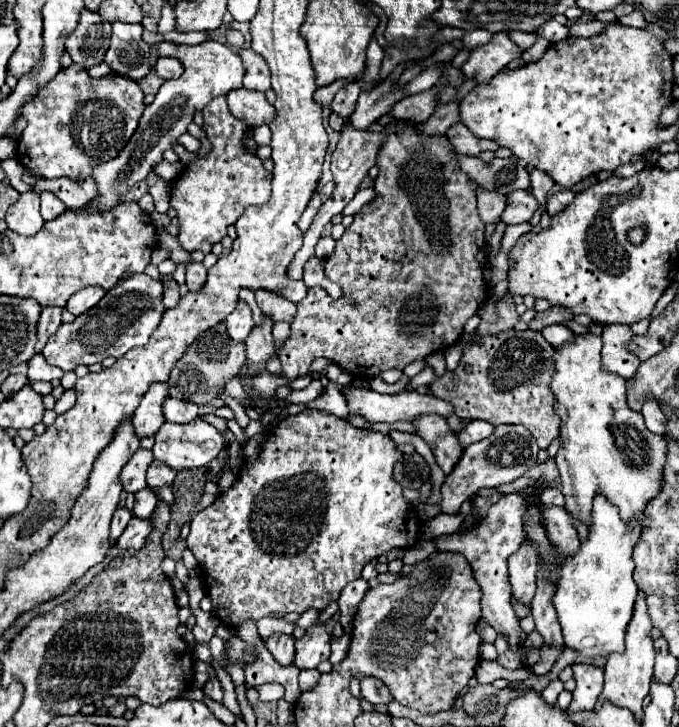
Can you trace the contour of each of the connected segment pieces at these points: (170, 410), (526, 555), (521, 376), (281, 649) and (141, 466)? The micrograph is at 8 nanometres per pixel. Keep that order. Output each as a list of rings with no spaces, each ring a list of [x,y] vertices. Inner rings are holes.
[[[168,396],[164,400],[164,418],[166,422],[176,422],[176,424],[188,424],[198,416],[198,406],[194,402],[184,402],[180,398]]]
[[[522,544],[518,554],[510,556],[510,584],[512,584],[512,600],[530,608],[530,602],[536,592],[536,572],[538,572],[538,556],[530,546]]]
[[[506,330],[484,336],[464,352],[458,368],[446,370],[432,382],[430,390],[436,398],[452,402],[456,414],[464,420],[486,420],[492,426],[522,424],[534,434],[540,448],[548,448],[560,432],[560,416],[554,408],[556,396],[550,390],[554,354],[556,348],[536,330]]]
[[[272,634],[266,640],[266,648],[272,652],[278,664],[290,666],[294,662],[294,638],[288,634]]]
[[[138,448],[134,452],[134,456],[126,462],[120,478],[122,478],[122,486],[126,492],[138,492],[142,488],[146,488],[146,470],[150,466],[150,462],[154,460],[152,450],[146,448]]]

